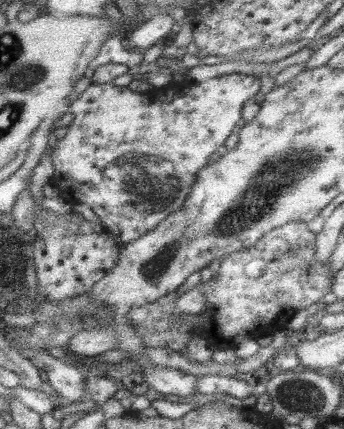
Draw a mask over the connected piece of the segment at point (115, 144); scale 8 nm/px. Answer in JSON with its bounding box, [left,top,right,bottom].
[49,73,263,246]

